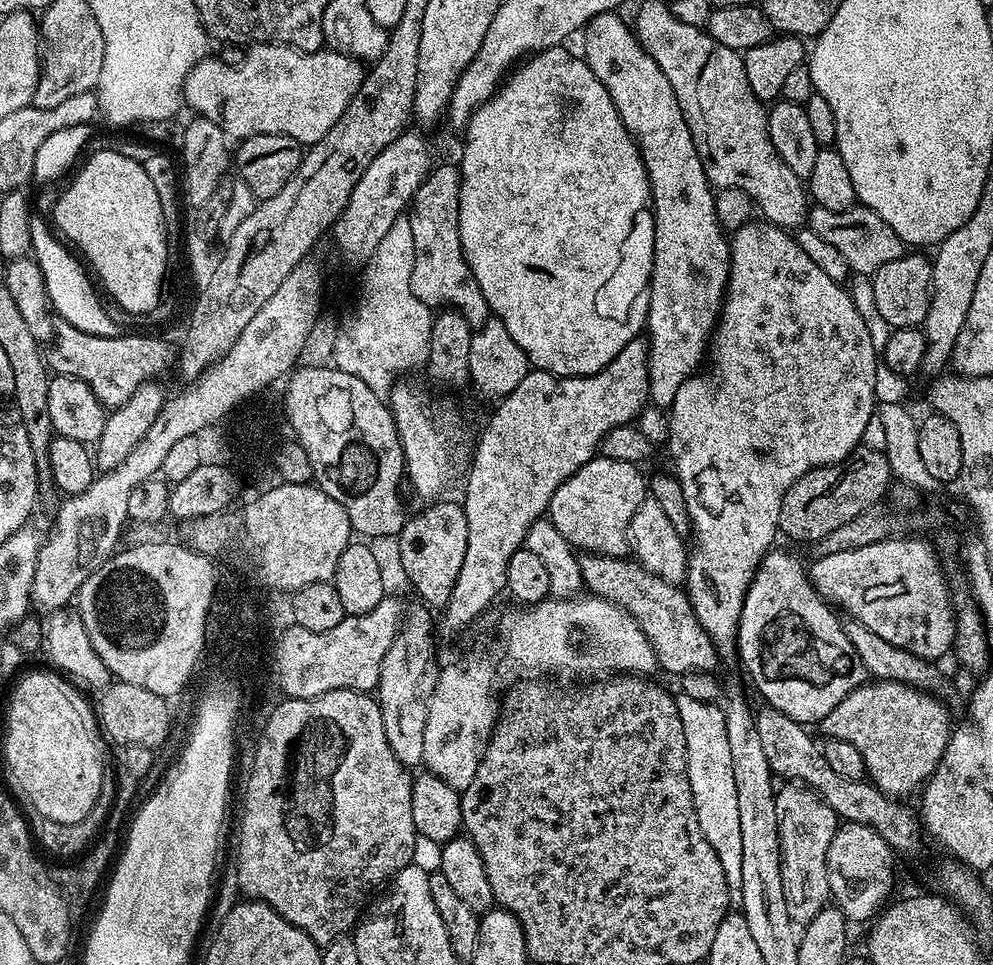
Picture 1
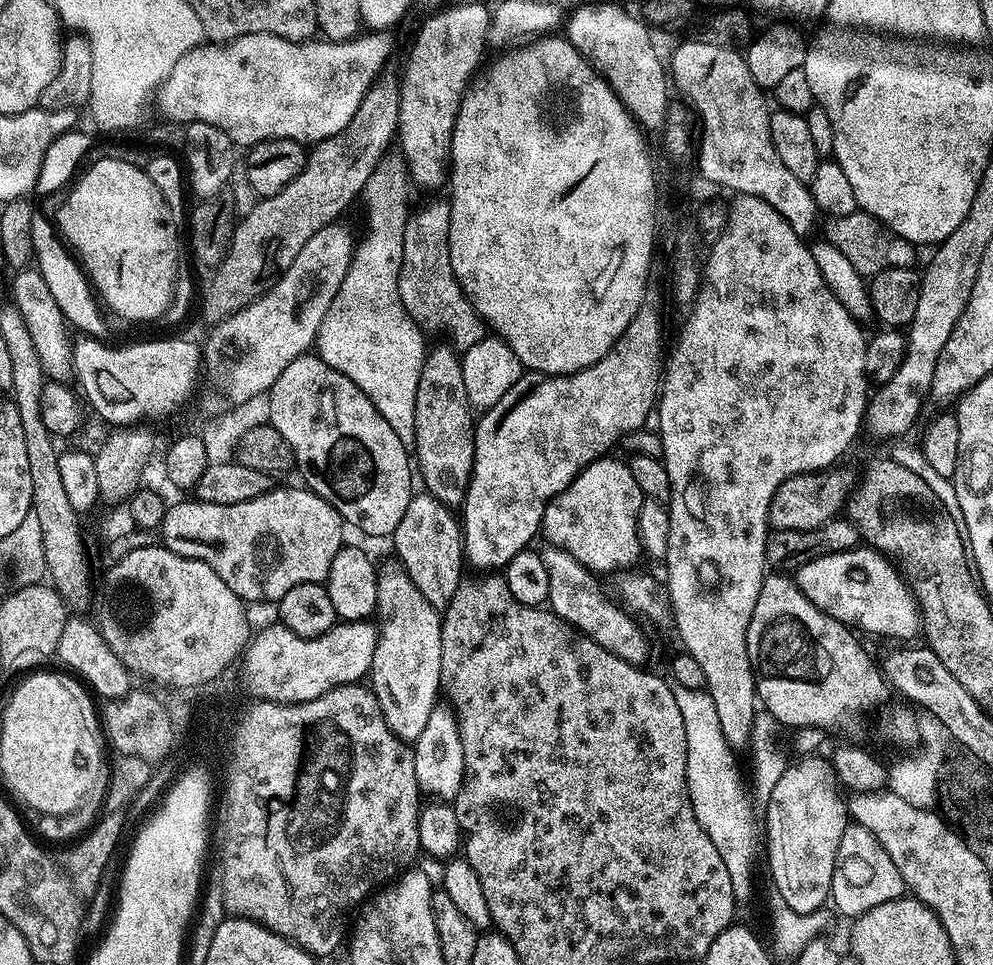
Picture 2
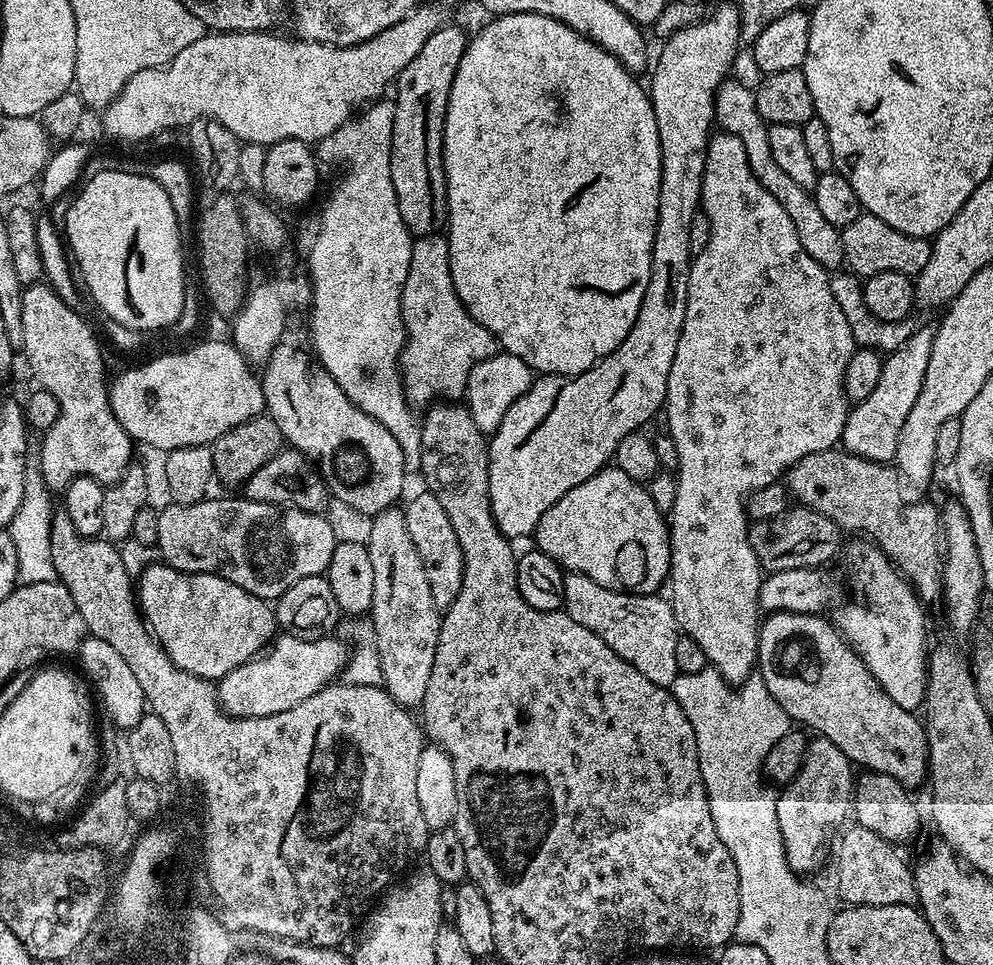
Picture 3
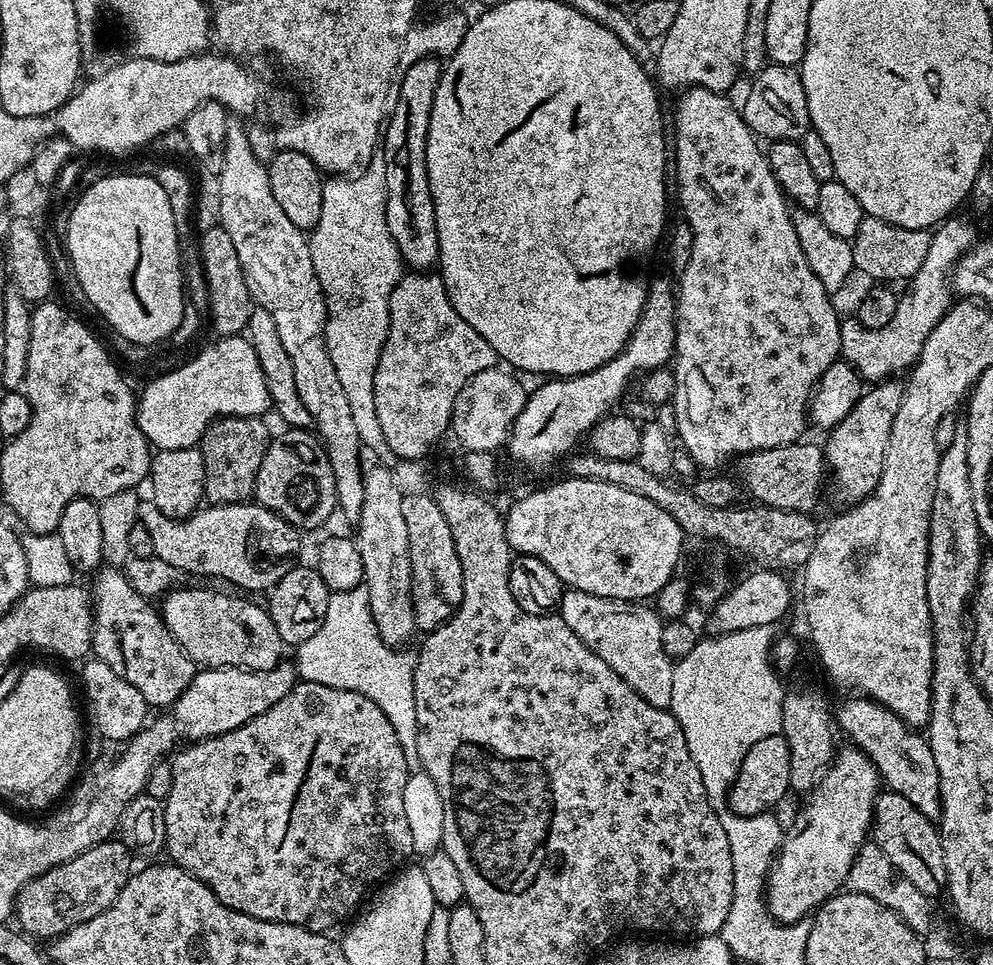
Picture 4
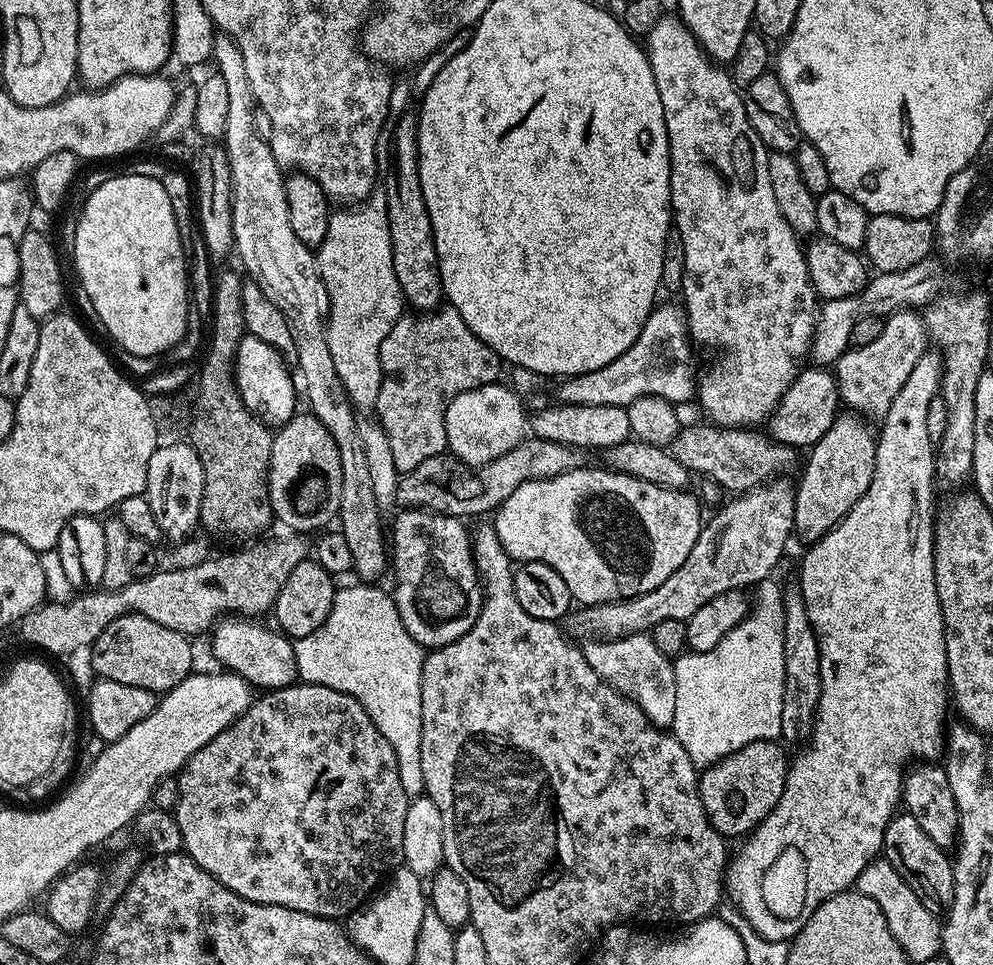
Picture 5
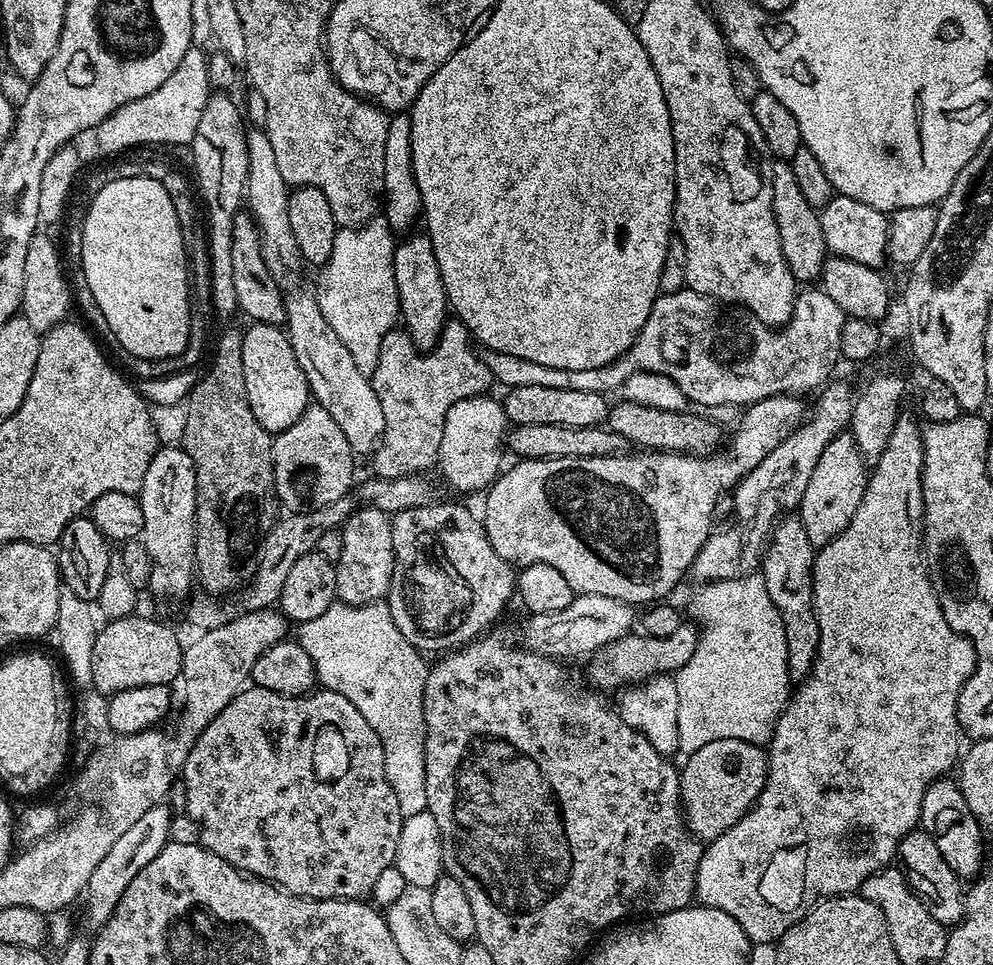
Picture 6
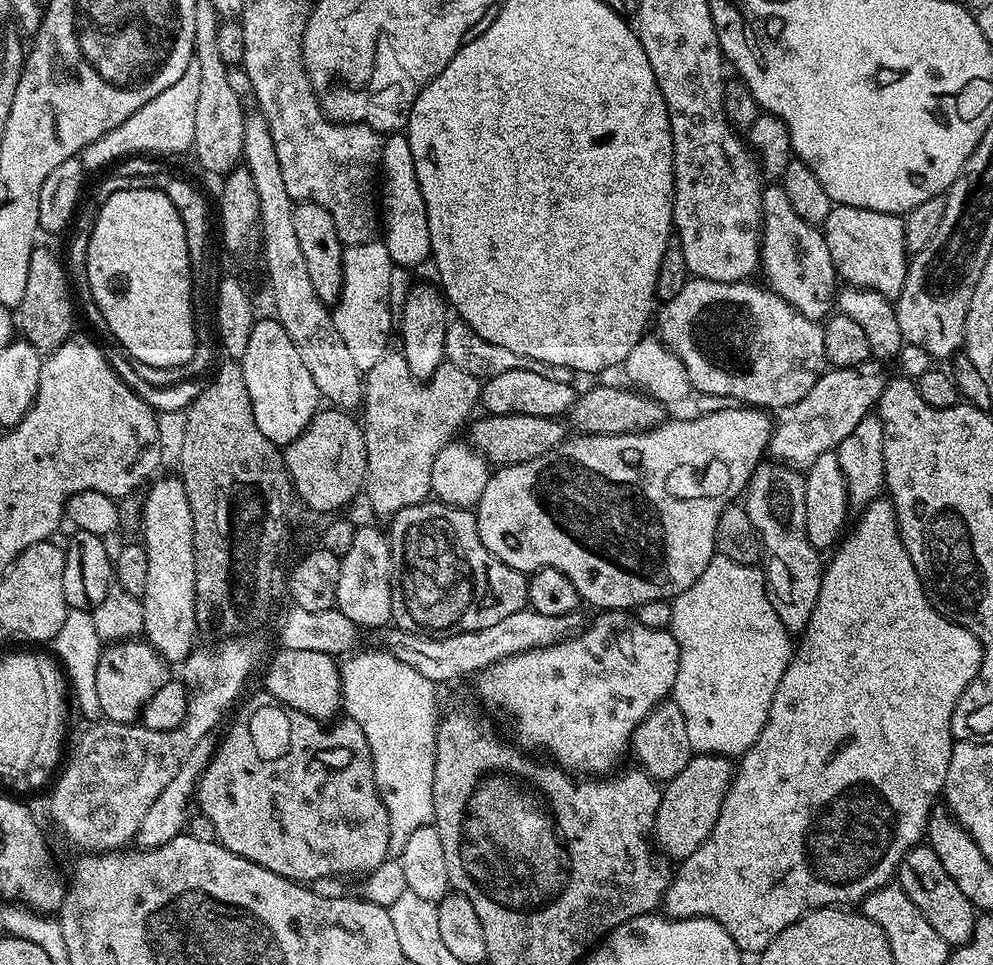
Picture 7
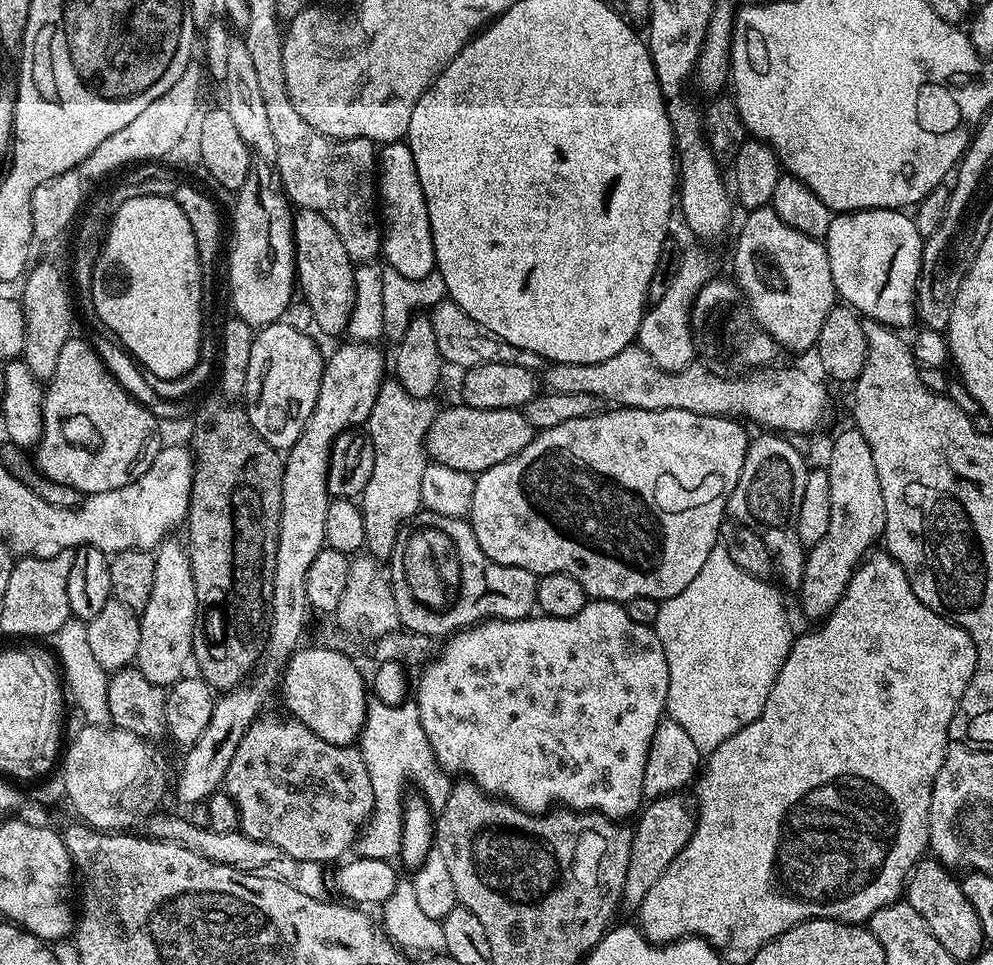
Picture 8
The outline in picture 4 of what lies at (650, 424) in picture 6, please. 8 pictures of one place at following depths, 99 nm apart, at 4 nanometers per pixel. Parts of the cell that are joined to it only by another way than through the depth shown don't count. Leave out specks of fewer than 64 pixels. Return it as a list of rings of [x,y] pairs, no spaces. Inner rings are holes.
[[[797,442],[786,446],[774,446],[770,450],[749,452],[739,457],[739,483],[748,487],[757,505],[791,512],[813,511],[812,507],[820,500],[820,491],[826,488],[826,461],[823,447],[818,443]]]

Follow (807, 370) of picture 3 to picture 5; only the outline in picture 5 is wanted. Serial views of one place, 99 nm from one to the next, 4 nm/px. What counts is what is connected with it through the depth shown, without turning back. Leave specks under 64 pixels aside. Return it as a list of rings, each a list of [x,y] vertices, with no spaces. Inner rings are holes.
[[[664,14],[660,21],[650,29],[646,35],[646,51],[650,66],[654,70],[654,82],[658,82],[658,98],[662,98],[662,110],[666,118],[674,230],[682,238],[684,247],[684,286],[682,289],[684,300],[682,299],[682,307],[688,317],[688,334],[699,347],[701,344],[704,348],[713,348],[716,351],[716,357],[712,360],[712,368],[706,369],[705,372],[701,371],[698,376],[700,408],[708,415],[705,417],[711,423],[721,428],[760,426],[771,420],[772,411],[776,409],[778,402],[802,370],[802,365],[805,363],[803,360],[807,361],[812,351],[812,336],[816,332],[818,315],[818,297],[810,282],[802,240],[792,229],[790,222],[786,222],[786,218],[778,206],[778,198],[774,198],[774,186],[770,182],[770,170],[768,169],[769,149],[764,147],[762,138],[758,138],[758,134],[746,114],[741,89],[733,82],[731,75],[711,56],[704,53],[704,47],[694,38],[692,31],[676,14],[672,14],[672,16]]]

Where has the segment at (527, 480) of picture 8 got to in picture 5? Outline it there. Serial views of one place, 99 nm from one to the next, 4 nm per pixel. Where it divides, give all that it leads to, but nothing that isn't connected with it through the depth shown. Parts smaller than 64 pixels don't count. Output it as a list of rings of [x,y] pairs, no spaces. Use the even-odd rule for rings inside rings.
[[[805,367],[797,374],[776,409],[772,411],[771,420],[766,424],[773,440],[788,444],[797,450],[811,449],[812,445],[818,442],[818,438],[822,438],[822,434],[830,430],[842,408],[840,386],[835,375],[827,367],[811,367]],[[585,466],[552,478],[530,480],[518,486],[494,513],[498,542],[502,542],[506,554],[516,562],[533,560],[558,570],[573,601],[584,606],[629,600],[662,586],[662,582],[686,562],[686,554],[694,550],[702,527],[701,501],[695,496],[696,501],[691,491],[663,488],[642,478],[627,476],[625,472],[599,467]]]

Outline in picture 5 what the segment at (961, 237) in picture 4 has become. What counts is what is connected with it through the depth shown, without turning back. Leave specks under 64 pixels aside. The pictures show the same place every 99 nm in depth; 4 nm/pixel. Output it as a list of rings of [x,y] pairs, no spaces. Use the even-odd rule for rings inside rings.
[[[903,310],[893,313],[884,321],[882,334],[874,342],[849,346],[836,359],[834,375],[840,386],[840,399],[851,411],[865,418],[883,418],[894,403],[894,397],[906,378],[914,371],[918,358],[929,351],[930,337],[925,317],[916,310]]]

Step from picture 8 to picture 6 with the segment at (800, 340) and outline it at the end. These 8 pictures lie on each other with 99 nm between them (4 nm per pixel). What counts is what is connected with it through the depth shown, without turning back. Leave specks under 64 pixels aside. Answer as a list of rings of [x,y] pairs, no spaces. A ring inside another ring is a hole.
[[[776,162],[770,168],[772,178],[772,205],[774,206],[774,222],[778,222],[778,238],[782,242],[782,254],[797,282],[815,281],[824,268],[828,247],[822,238],[820,213],[806,202],[798,182],[794,178],[791,163]]]

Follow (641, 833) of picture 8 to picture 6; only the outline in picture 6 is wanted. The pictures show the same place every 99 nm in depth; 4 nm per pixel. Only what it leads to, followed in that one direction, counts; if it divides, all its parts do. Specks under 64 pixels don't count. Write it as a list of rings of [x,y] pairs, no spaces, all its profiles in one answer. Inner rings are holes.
[[[719,739],[717,741],[708,742],[706,745],[699,747],[698,750],[689,753],[685,757],[685,764],[681,765],[680,771],[680,799],[685,815],[685,825],[689,832],[702,842],[711,842],[718,839],[722,834],[730,831],[744,817],[749,809],[756,804],[756,800],[760,797],[761,791],[765,788],[765,780],[768,777],[768,757],[765,749],[761,745],[748,743],[742,739]]]

